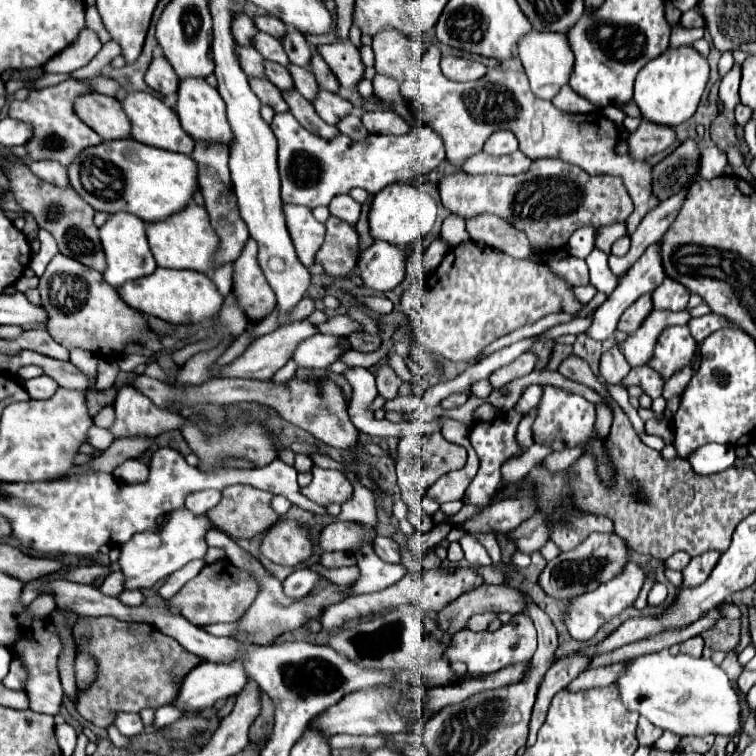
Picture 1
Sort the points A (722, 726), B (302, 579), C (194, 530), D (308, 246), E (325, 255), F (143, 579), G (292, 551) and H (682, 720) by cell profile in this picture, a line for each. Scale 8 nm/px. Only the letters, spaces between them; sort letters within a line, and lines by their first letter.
A H
B
C F
D
E
G

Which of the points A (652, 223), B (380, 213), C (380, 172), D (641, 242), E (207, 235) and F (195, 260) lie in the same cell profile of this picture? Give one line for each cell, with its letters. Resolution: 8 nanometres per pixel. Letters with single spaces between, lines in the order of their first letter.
A D
B
C
E F

